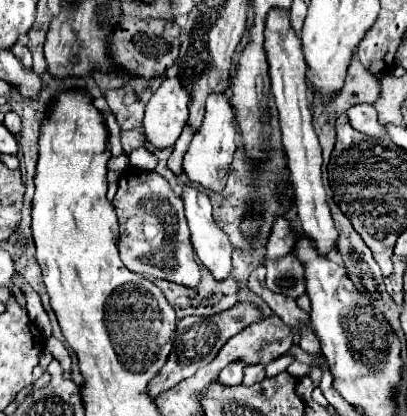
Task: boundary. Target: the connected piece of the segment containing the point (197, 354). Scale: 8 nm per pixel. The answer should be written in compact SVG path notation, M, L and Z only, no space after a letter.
M237 303L231 309L211 315L211 317L185 317L177 323L177 331L175 331L175 349L171 349L163 371L159 371L151 381L149 381L149 397L157 399L159 393L175 387L181 379L187 379L191 375L195 375L195 371L207 363L211 363L215 359L215 355L219 353L221 345L225 345L225 341L233 335L237 335L243 327L247 327L249 323L255 323L261 319L261 313L257 311L257 307L253 303Z

